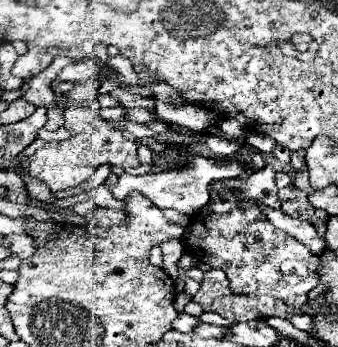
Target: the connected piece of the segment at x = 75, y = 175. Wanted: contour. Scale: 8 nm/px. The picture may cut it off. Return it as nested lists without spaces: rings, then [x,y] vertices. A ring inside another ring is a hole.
[[[68,106],[64,110],[64,122],[62,126],[72,132],[70,138],[62,142],[46,142],[44,148],[36,150],[36,154],[30,158],[28,172],[36,176],[38,180],[44,180],[52,192],[76,188],[84,180],[92,176],[92,172],[110,162],[112,166],[120,166],[122,170],[134,170],[140,166],[136,144],[132,138],[128,138],[122,130],[112,128],[100,114],[86,106]]]

